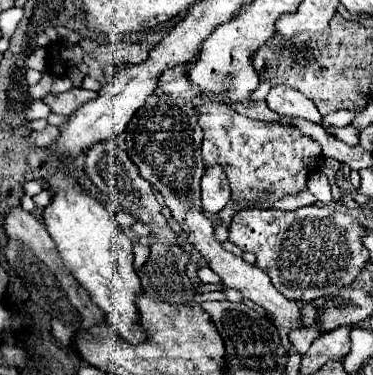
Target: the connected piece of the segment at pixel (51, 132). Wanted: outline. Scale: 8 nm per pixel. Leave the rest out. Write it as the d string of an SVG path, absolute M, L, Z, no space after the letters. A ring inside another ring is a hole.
M48 125L44 131L32 131L32 141L38 147L50 147L60 137L60 129Z

